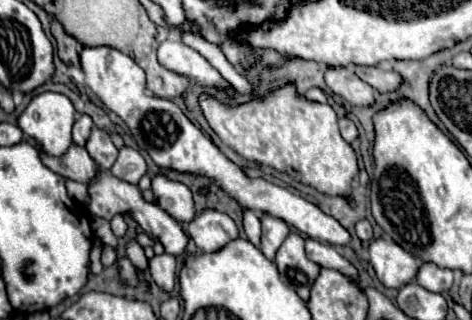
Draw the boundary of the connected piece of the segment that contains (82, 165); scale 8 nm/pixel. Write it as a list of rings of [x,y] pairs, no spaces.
[[[27,137],[27,141],[39,149],[39,155],[41,155],[41,161],[55,173],[59,173],[61,177],[65,179],[73,179],[73,181],[79,181],[79,183],[89,183],[89,179],[95,175],[97,171],[97,163],[93,163],[93,159],[89,157],[89,153],[83,149],[83,147],[77,147],[75,143],[69,147],[69,151],[57,159],[57,157],[51,157],[47,155],[41,145],[33,139],[33,137]]]

